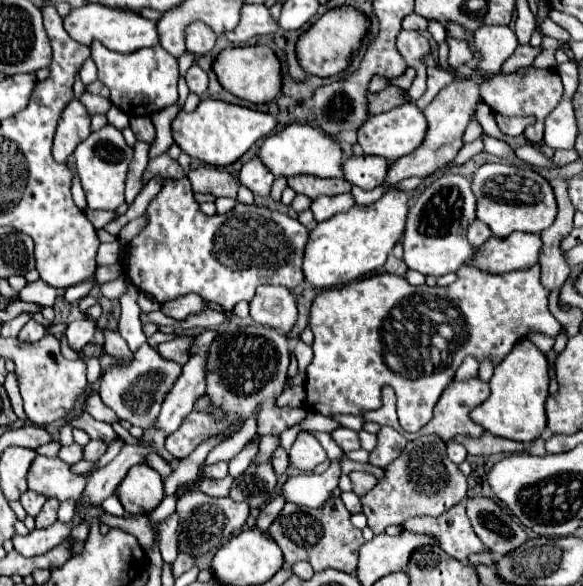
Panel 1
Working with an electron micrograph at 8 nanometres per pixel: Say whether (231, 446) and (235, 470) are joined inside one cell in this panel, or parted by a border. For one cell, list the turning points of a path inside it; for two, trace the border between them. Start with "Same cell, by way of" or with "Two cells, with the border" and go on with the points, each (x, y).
Two cells, with the border (229, 462), (257, 435)

